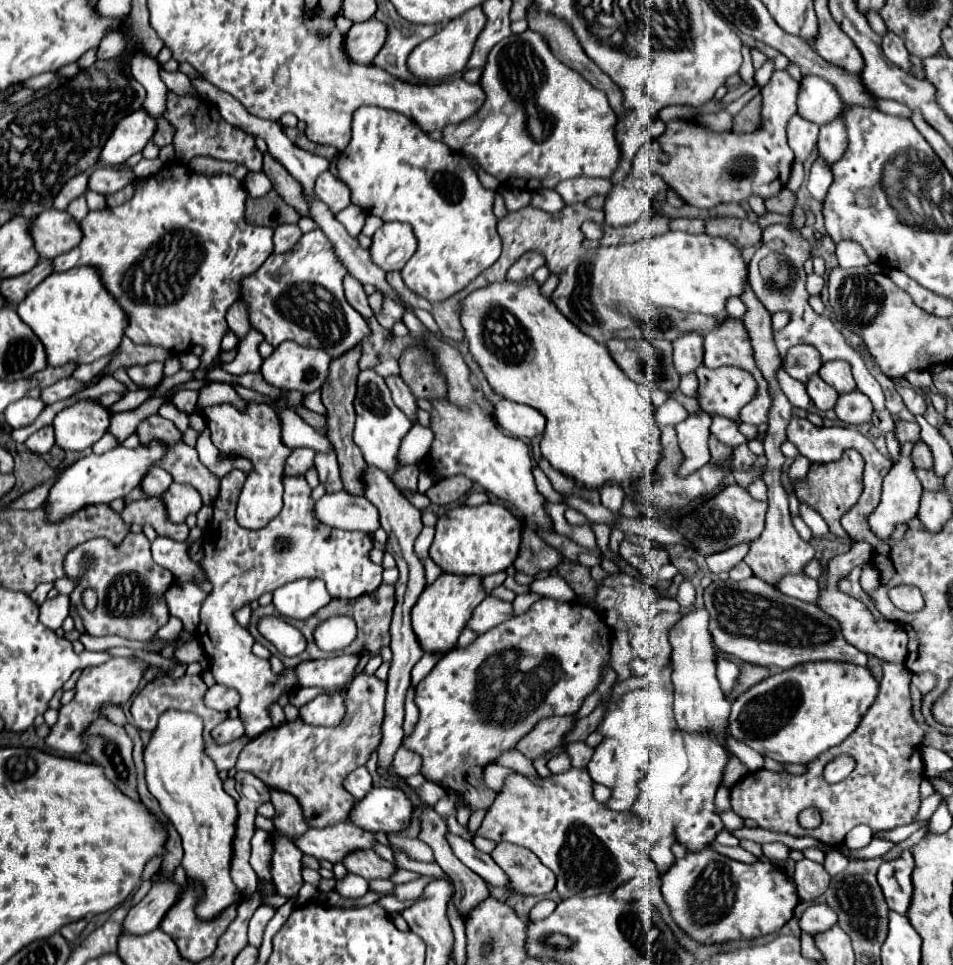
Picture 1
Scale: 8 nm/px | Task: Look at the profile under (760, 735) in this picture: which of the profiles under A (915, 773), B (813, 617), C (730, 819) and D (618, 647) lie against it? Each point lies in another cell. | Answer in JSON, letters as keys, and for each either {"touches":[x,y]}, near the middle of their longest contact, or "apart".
{"A":{"touches":[852,732]},"B":{"touches":[821,660]},"C":"apart","D":"apart"}

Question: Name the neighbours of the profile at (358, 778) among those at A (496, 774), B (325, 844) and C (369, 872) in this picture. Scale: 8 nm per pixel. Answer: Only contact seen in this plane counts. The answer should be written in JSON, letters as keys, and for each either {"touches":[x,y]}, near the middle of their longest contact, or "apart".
{"A":"apart","B":"apart","C":"apart"}

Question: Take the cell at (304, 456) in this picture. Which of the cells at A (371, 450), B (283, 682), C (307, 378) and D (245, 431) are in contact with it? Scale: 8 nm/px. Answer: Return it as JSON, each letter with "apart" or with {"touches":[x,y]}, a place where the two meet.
{"A":"apart","B":{"touches":[293,474]},"C":"apart","D":{"touches":[285,460]}}

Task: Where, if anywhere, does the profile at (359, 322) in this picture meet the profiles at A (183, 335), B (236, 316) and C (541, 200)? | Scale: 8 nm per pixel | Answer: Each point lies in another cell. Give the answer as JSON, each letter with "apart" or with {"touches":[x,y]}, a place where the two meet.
{"A":{"touches":[251,273]},"B":{"touches":[246,312]},"C":"apart"}

